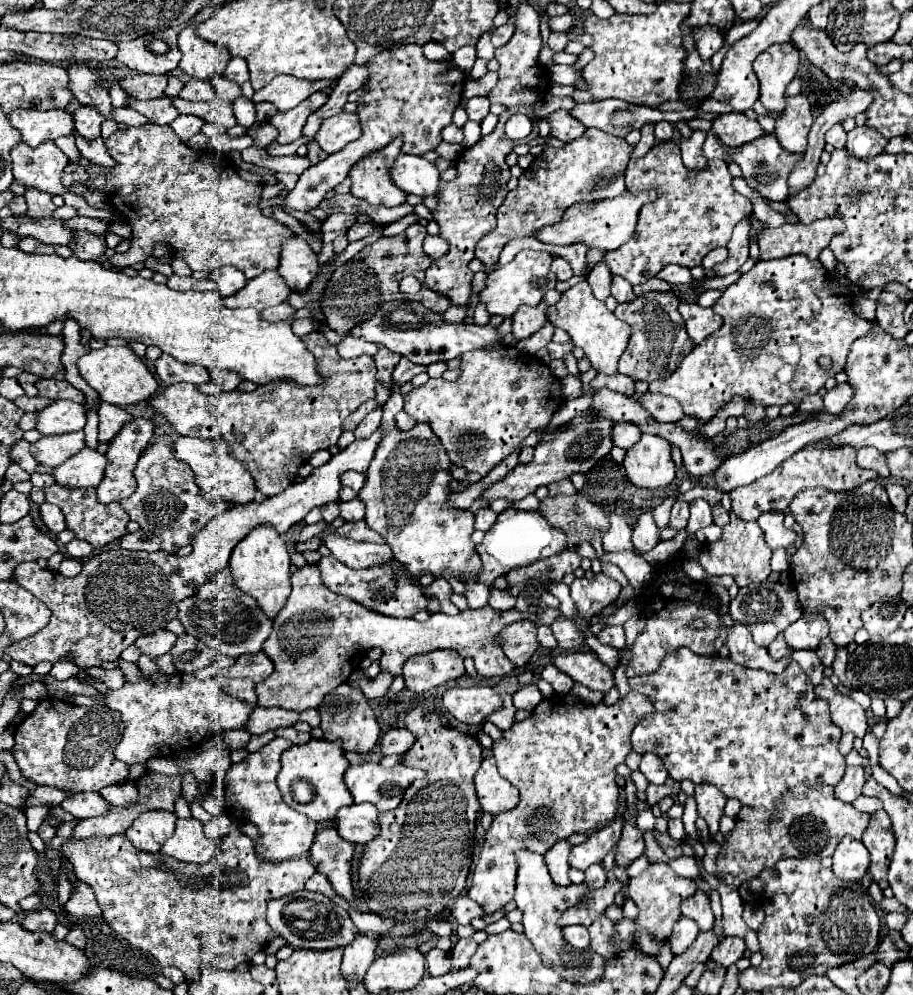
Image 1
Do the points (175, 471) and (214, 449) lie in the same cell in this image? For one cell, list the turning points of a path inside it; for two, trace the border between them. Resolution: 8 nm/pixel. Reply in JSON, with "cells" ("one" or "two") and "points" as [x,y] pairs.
{"cells":"two","points":[[174,436],[172,454],[176,457],[176,460],[185,462],[194,471],[196,484],[200,487],[204,498],[231,503]]}

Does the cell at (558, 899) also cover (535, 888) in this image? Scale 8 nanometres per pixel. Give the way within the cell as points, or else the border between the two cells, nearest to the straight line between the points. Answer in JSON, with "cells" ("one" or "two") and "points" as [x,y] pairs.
{"cells":"one","points":[[545,896]]}

